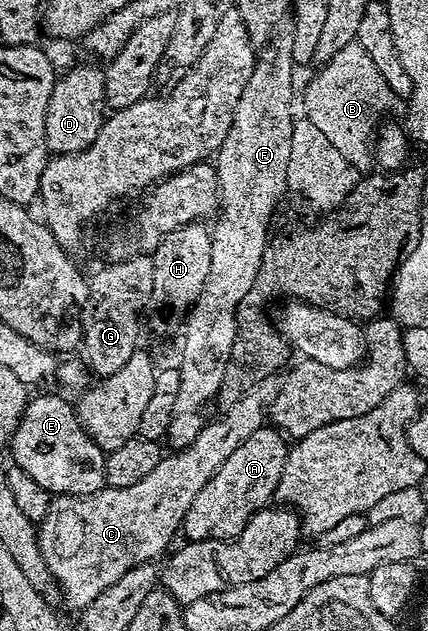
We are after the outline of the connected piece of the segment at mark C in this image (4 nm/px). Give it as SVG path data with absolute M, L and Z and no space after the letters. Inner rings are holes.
M276 375L258 381L250 393L238 397L234 405L223 408L220 414L224 415L218 416L213 423L212 420L205 422L190 445L161 457L150 477L138 481L138 485L106 485L92 495L57 495L53 498L46 517L38 523L40 548L50 573L56 578L59 594L64 594L64 603L73 613L83 611L98 593L110 589L122 573L130 573L130 569L138 565L159 560L173 546L172 538L181 534L186 513L194 497L202 493L202 485L222 469L226 457L230 457L246 437L265 426L274 397L280 392L280 384Z

